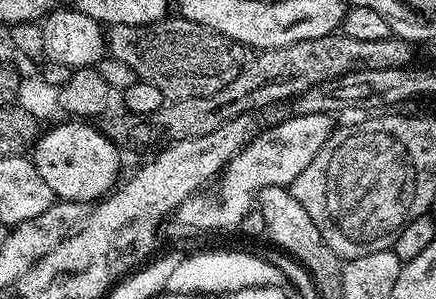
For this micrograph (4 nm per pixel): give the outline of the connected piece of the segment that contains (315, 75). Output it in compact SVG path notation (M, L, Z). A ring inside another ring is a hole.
M337 30L335 32L331 32L330 34L326 34L322 38L306 38L306 42L294 42L294 46L278 46L277 48L265 48L263 50L257 51L255 53L256 56L247 61L244 67L241 68L239 74L235 76L234 79L227 81L219 90L217 90L214 94L210 94L209 96L199 96L198 98L186 98L185 100L173 100L171 102L165 103L164 107L159 108L157 112L154 114L150 114L149 116L141 116L139 119L131 114L121 115L121 120L116 120L113 122L109 128L106 128L107 135L115 138L117 141L123 142L125 140L128 144L137 144L140 148L148 148L151 144L156 144L159 140L164 140L171 142L173 140L185 140L186 138L202 138L202 134L210 134L210 130L218 130L218 126L222 126L226 122L230 122L234 118L238 118L238 114L246 114L247 112L255 112L259 113L266 106L270 106L271 104L280 104L284 100L293 99L298 94L302 94L306 90L310 90L310 86L318 86L319 83L326 82L328 79L338 78L340 75L350 74L352 71L360 71L363 68L366 70L383 70L386 67L390 68L407 68L409 65L413 63L416 59L416 52L418 52L417 45L411 44L410 42L406 42L405 40L398 40L395 38L389 38L386 40L379 40L378 42L361 42L358 38L350 38L349 36L344 35L343 31Z

